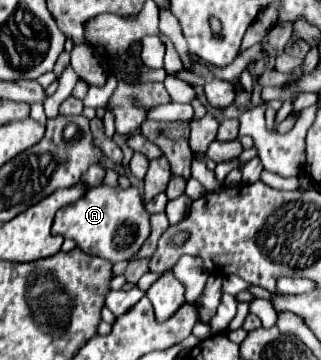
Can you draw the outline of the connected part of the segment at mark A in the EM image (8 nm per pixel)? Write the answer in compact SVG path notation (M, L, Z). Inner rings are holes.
M100 184L96 188L88 188L84 196L80 196L80 200L66 204L56 212L52 234L72 238L76 242L76 248L80 248L82 252L100 256L116 264L122 260L130 260L146 242L146 238L150 236L150 214L142 204L138 188Z

